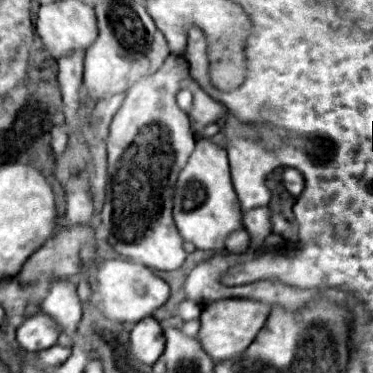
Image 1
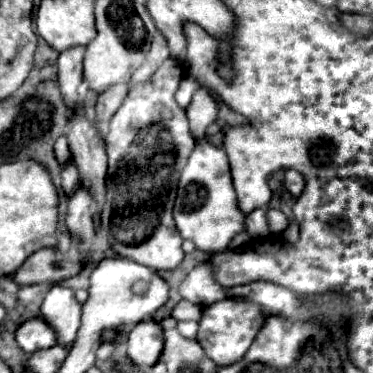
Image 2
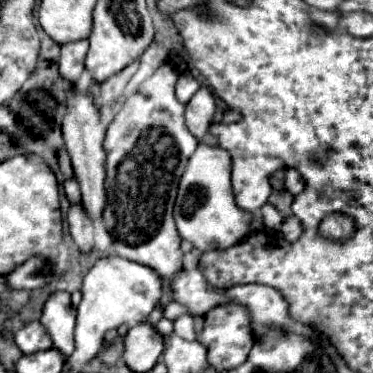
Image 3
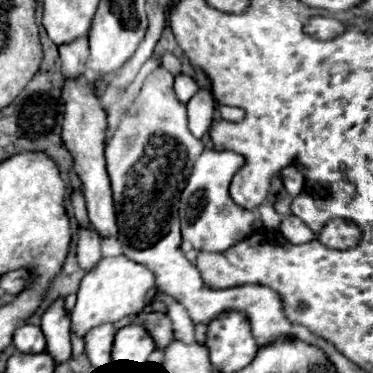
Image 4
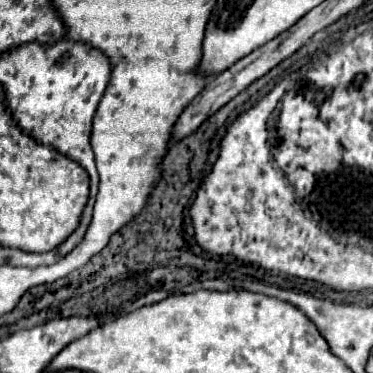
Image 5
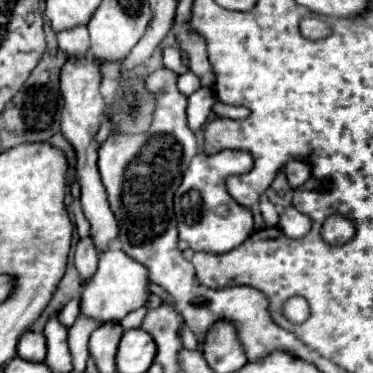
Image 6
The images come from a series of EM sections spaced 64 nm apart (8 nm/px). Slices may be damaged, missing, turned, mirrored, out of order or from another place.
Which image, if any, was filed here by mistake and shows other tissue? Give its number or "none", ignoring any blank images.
5

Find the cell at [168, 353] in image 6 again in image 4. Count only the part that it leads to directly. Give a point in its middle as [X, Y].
[158, 325]

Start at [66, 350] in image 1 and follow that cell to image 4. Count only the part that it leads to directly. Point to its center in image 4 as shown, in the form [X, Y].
[26, 371]

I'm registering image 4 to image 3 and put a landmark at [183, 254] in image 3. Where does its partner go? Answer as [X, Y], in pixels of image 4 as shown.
[185, 255]

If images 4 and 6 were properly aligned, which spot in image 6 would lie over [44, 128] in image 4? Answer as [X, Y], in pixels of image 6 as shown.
[44, 124]

